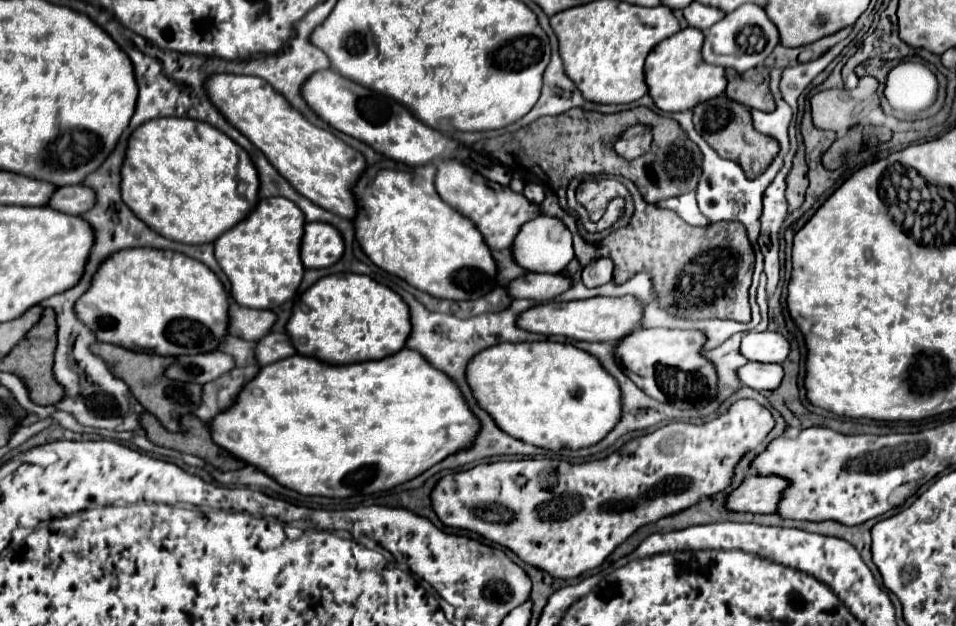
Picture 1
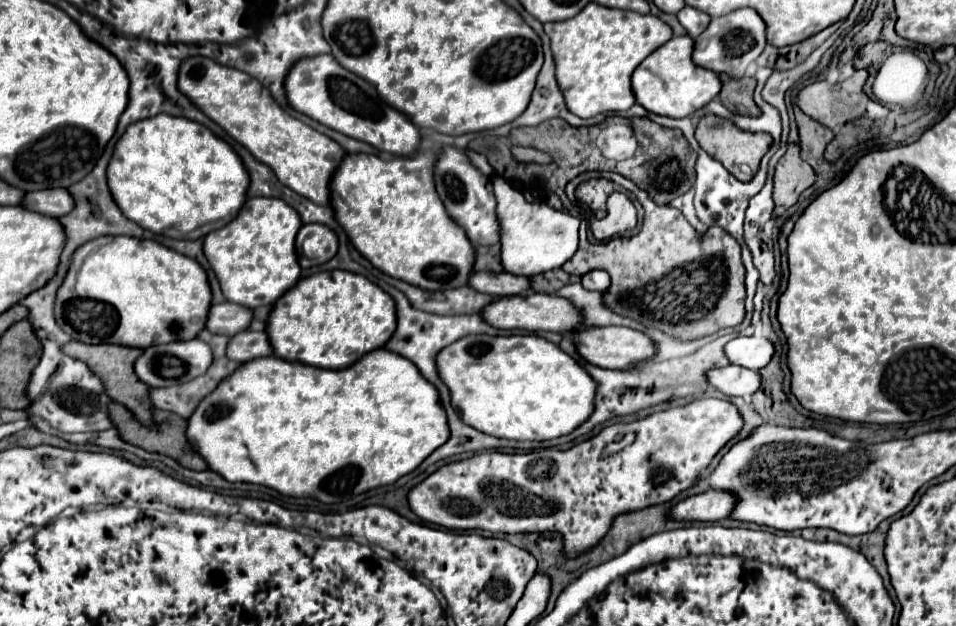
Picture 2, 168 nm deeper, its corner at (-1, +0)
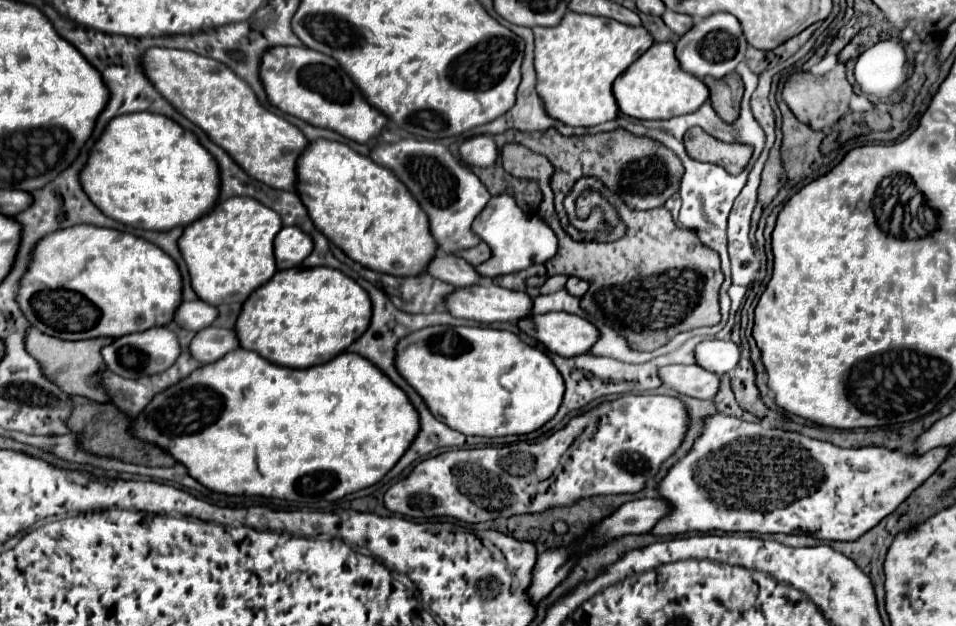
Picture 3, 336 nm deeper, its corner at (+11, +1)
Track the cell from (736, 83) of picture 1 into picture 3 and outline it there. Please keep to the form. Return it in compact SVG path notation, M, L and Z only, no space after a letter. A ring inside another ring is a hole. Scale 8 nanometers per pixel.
M737 72L727 74L725 78L705 78L703 80L711 92L709 100L713 110L717 112L717 116L731 124L737 120L739 116L739 102L743 96L743 80Z

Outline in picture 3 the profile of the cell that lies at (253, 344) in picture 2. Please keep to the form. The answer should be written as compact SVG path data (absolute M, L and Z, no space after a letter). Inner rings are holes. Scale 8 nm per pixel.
M209 326L207 330L199 330L189 344L191 356L199 358L199 362L203 364L211 364L235 348L239 348L235 332L215 326Z

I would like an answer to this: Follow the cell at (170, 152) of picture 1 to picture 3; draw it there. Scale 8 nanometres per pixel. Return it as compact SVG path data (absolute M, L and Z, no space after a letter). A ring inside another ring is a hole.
M125 114L113 118L101 138L89 150L89 158L79 174L85 194L109 218L143 230L171 230L187 226L207 214L219 196L219 168L215 158L197 142L193 132L177 126L167 116L159 114Z

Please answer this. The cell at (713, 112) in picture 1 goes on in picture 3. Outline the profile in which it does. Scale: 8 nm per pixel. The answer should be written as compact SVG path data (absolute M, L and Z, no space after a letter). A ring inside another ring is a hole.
M699 128L687 130L685 150L687 150L687 154L691 154L691 158L695 158L699 162L723 166L729 174L739 174L747 166L751 154L753 154L751 146L725 144L721 140L715 140L713 136L709 136L707 132L703 132Z

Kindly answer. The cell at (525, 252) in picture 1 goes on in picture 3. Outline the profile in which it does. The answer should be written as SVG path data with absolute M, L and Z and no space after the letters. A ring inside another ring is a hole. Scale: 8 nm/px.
M507 194L493 196L487 202L487 206L483 208L483 212L475 218L471 230L483 242L487 242L493 250L493 256L475 268L475 270L479 270L479 276L483 276L483 278L495 278L501 274L519 272L519 270L529 268L531 264L543 264L553 254L557 254L555 232L537 214L533 214L533 216L525 214L523 210L520 210L517 202Z

